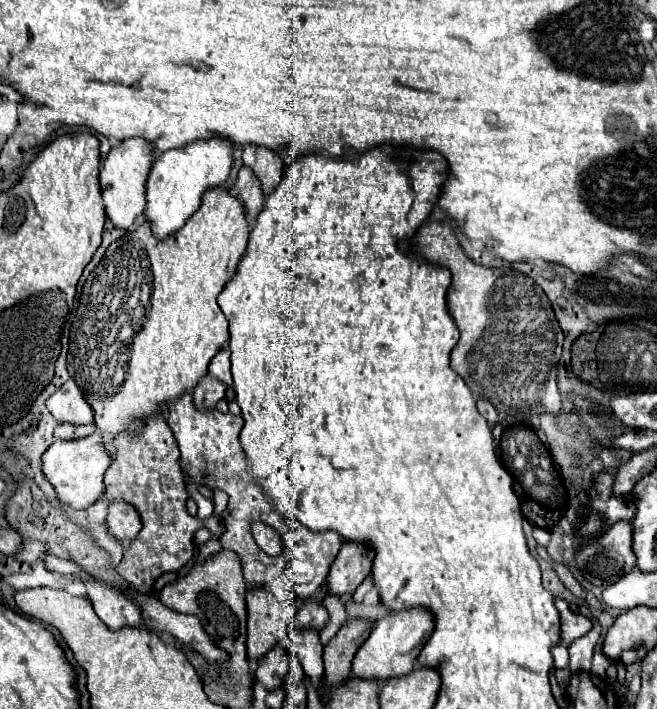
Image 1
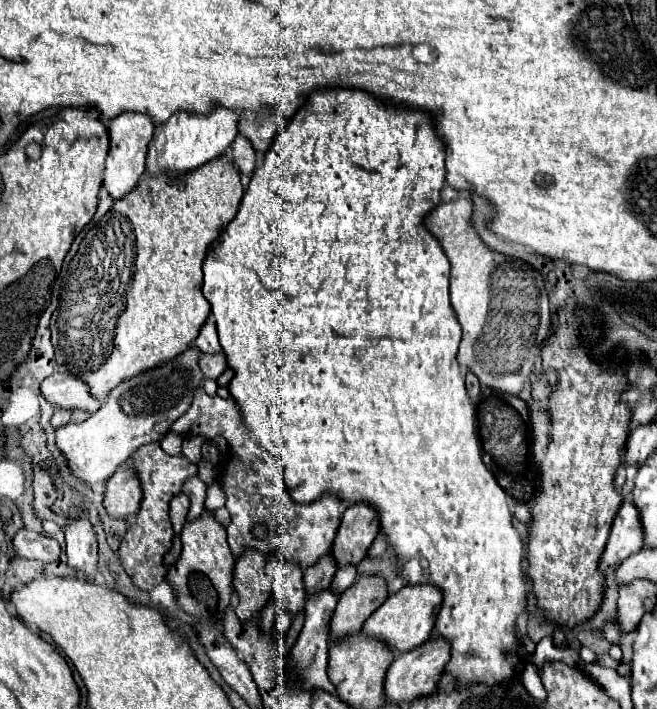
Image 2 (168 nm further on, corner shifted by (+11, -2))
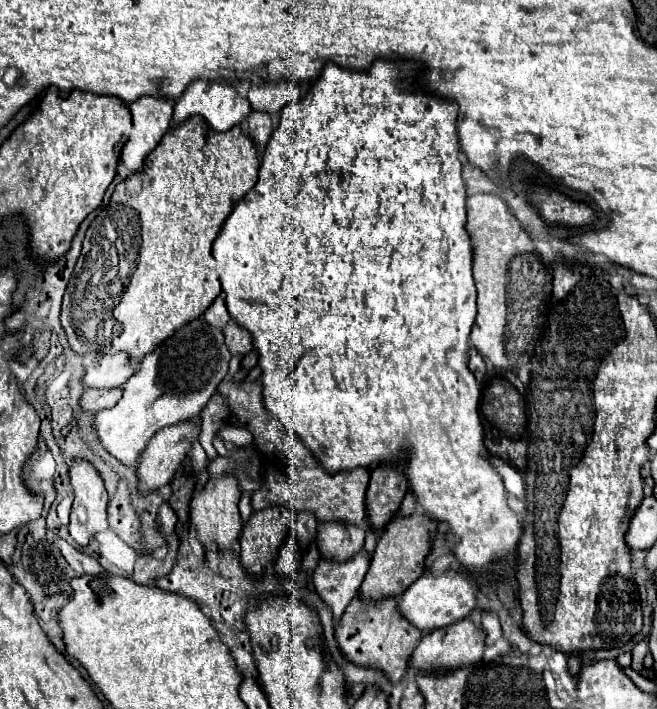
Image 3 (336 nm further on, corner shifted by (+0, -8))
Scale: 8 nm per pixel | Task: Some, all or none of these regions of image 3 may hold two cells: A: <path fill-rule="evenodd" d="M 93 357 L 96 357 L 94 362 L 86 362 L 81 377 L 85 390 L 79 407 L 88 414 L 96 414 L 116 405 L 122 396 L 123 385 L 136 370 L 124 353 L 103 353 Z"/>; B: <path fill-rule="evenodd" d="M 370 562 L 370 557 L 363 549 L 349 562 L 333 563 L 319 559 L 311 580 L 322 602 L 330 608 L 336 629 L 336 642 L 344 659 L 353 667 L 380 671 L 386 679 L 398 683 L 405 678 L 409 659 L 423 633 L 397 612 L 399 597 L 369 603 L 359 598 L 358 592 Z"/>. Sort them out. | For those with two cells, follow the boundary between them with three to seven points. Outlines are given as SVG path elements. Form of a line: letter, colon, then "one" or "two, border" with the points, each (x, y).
A: two, border (122, 387), (113, 389), (85, 389)
B: two, border (357, 595), (347, 604), (337, 625)

